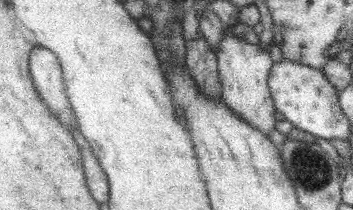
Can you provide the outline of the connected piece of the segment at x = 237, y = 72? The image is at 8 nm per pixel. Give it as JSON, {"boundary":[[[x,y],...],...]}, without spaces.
{"boundary":[[[224,26],[223,38],[218,44],[215,57],[217,59],[217,73],[221,84],[221,101],[232,114],[236,114],[240,120],[269,135],[274,131],[276,119],[274,119],[273,99],[267,87],[268,73],[272,68],[272,59],[269,51],[263,45],[250,45],[241,38],[236,38],[230,33],[231,26]]]}

